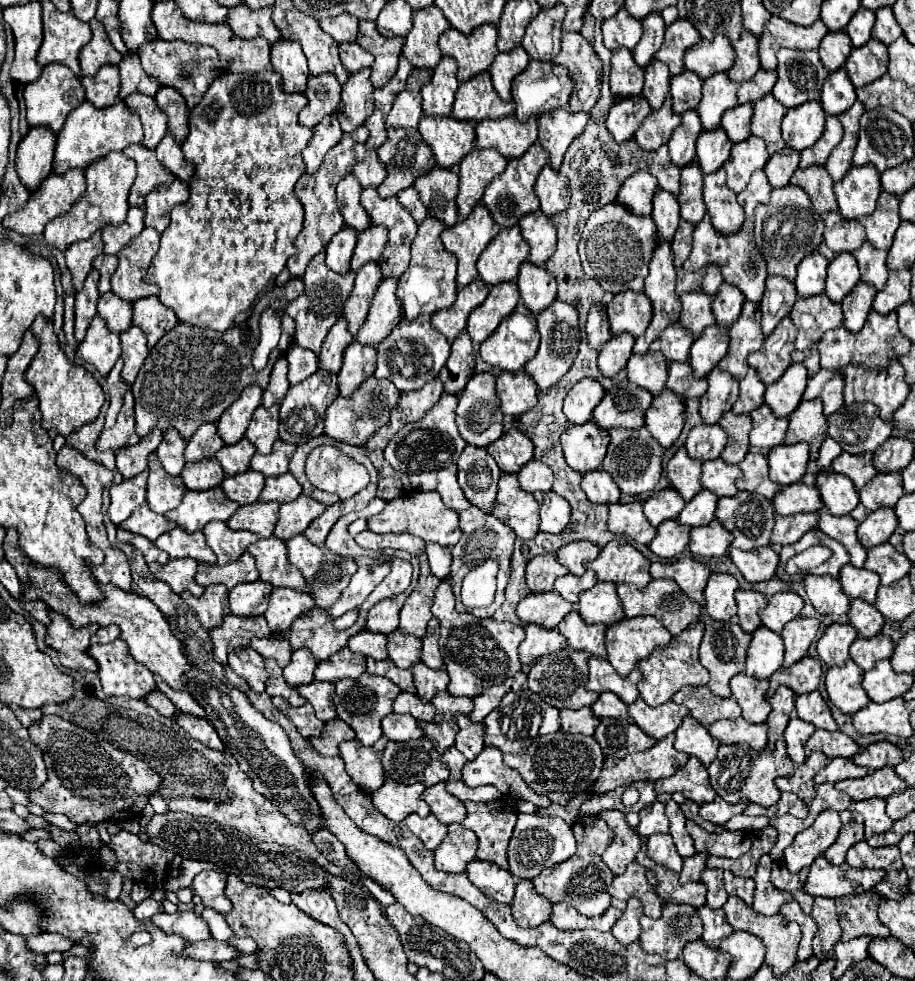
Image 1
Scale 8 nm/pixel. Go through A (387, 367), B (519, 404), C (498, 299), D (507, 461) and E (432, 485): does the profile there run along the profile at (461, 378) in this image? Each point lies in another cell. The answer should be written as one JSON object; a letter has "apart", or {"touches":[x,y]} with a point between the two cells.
{"A":{"touches":[446,361]},"B":"apart","C":{"touches":[469,337]},"D":"apart","E":{"touches":[451,393]}}

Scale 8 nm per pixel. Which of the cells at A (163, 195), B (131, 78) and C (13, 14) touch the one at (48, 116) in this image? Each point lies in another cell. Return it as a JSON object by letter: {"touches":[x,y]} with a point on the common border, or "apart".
{"A":"apart","B":"apart","C":{"touches":[37,77]}}

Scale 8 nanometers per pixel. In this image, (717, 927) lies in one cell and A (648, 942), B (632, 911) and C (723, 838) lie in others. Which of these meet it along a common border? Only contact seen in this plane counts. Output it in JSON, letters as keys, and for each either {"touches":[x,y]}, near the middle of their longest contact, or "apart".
{"A":{"touches":[701,921]},"B":"apart","C":"apart"}

